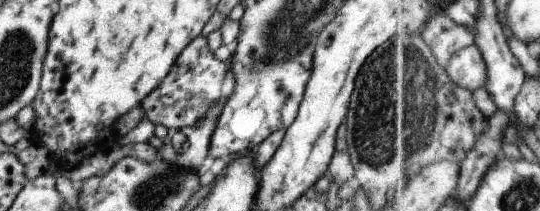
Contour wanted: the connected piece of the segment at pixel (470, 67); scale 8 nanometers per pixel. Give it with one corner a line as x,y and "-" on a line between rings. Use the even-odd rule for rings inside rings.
477,43
459,51
447,70
450,77
460,87
473,92
488,83
488,65
486,65
484,53

